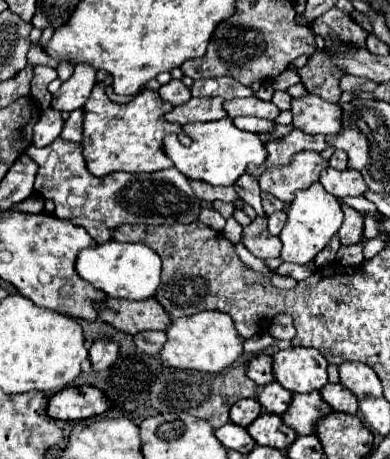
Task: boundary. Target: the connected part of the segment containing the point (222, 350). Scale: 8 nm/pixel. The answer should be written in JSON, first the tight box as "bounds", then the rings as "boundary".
{"bounds":[160,312,244,372],"boundary":[[[198,312],[188,318],[178,318],[166,330],[166,344],[160,352],[162,364],[180,370],[200,370],[200,372],[220,372],[232,366],[244,352],[244,338],[234,330],[234,320],[230,314],[222,312]]]}

